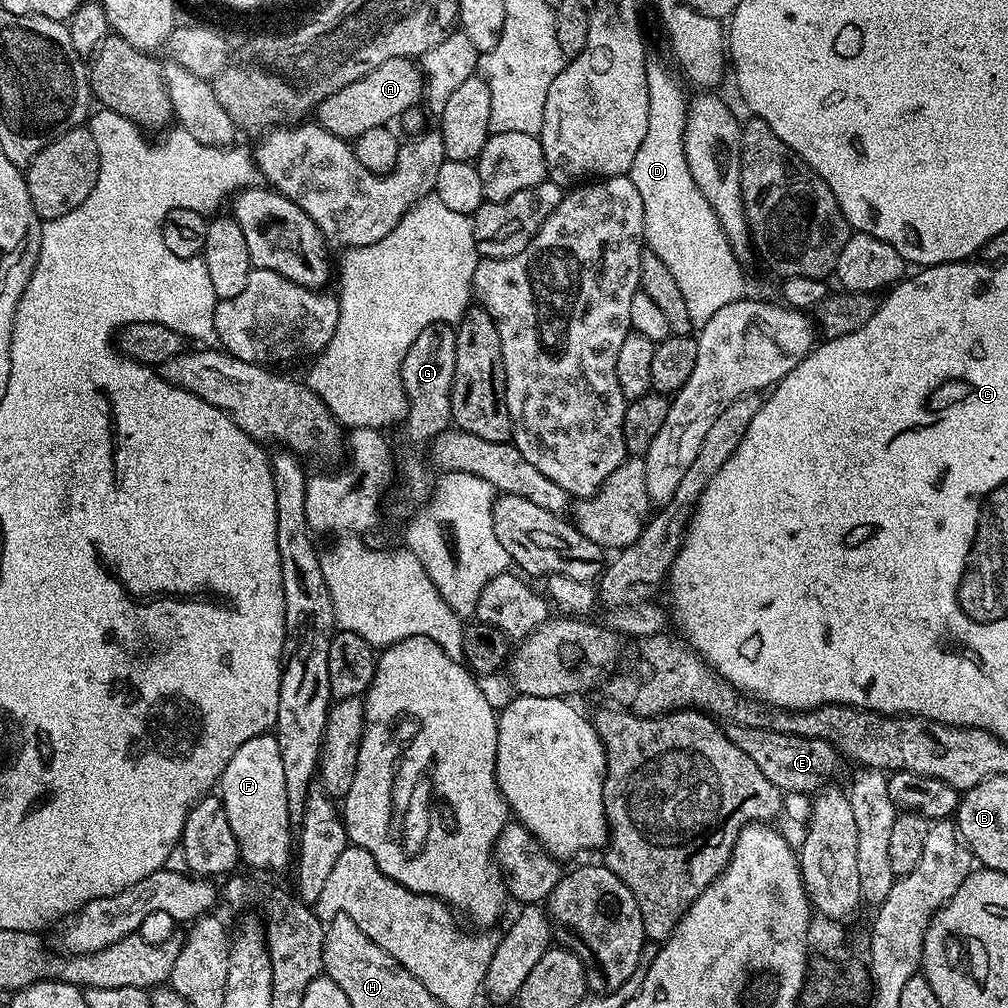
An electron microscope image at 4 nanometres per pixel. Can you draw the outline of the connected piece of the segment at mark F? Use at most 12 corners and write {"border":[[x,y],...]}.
{"border":[[275,735],[242,742],[218,795],[241,861],[293,863]]}

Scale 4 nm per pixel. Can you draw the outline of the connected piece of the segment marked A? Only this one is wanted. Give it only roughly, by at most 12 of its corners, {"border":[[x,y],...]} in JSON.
{"border":[[392,58],[316,106],[345,140],[389,125],[423,99],[410,58]]}

